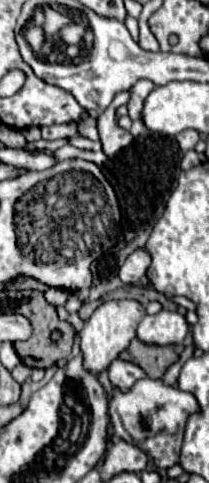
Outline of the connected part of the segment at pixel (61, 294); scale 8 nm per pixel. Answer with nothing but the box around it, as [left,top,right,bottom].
[45,288,71,306]

